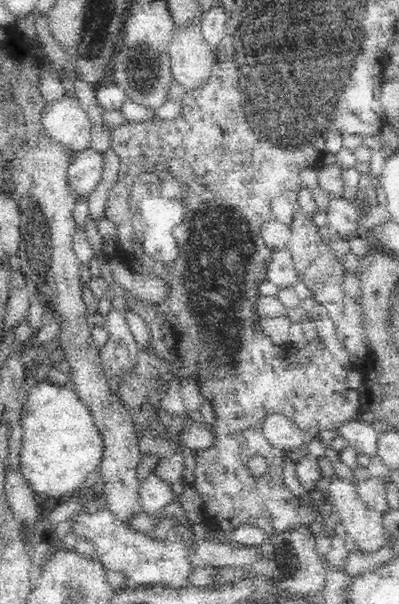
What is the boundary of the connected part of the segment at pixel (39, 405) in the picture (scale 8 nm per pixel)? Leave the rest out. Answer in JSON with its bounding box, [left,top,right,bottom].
[19,378,104,498]

